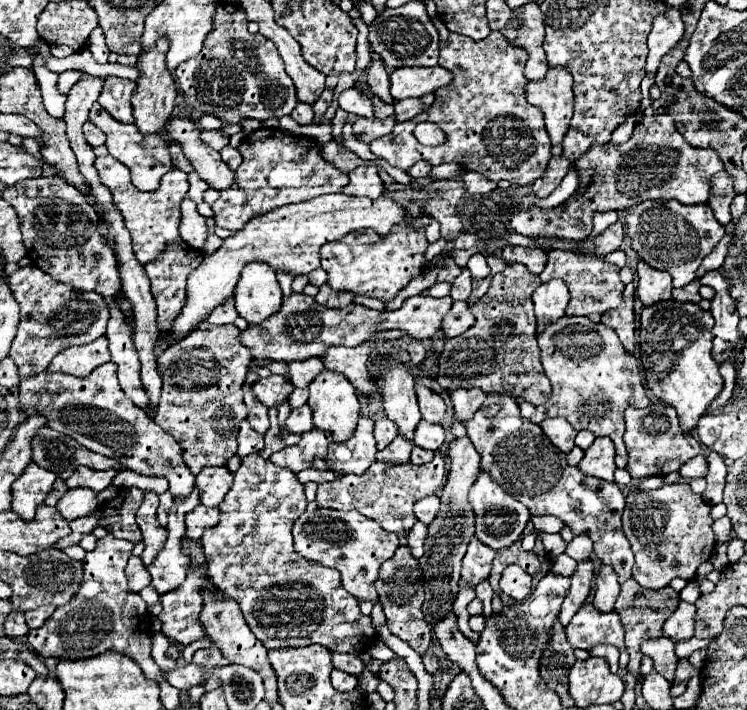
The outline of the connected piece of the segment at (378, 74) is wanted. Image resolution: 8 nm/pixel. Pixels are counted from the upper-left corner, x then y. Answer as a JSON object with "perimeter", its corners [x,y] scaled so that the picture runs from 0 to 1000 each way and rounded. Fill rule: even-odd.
{"perimeter":[[[497,72],[497,92],[491,97],[491,120],[507,139],[526,142],[521,134],[521,106],[515,100],[510,77],[502,72]]]}

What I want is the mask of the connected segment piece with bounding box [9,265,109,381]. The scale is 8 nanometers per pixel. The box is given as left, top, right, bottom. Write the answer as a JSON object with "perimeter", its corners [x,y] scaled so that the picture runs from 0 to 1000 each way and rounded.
{"perimeter":[[[36,373],[12,387],[12,404],[28,430],[28,455],[17,477],[12,503],[25,517],[25,537],[52,528],[68,506],[95,486],[116,486],[141,472],[146,435],[133,413],[100,410],[90,399],[79,399],[47,373]]]}

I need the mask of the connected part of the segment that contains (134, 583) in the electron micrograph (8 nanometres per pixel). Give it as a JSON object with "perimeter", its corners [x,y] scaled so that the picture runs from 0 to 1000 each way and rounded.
{"perimeter":[[[175,785],[173,793],[170,793],[167,807],[170,807],[170,815],[173,815],[173,830],[178,835],[186,835],[191,827],[197,827],[202,821],[202,810],[191,799],[189,785]]]}

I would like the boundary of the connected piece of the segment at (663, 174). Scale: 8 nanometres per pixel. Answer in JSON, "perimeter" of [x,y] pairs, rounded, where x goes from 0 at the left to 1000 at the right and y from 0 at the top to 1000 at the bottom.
{"perimeter":[[[898,162],[863,165],[850,176],[847,193],[834,204],[797,204],[770,227],[778,246],[778,261],[756,283],[756,294],[692,297],[681,317],[705,334],[751,334],[780,337],[791,328],[794,297],[839,294],[866,280],[906,280],[917,289],[946,286],[952,275],[952,249],[968,241],[968,227],[954,210],[930,210],[904,182]]]}

